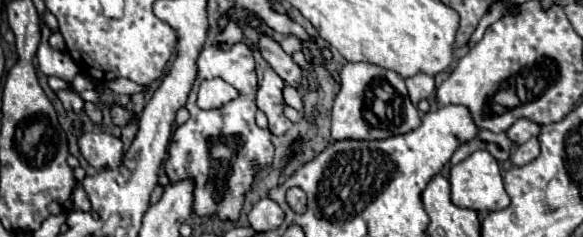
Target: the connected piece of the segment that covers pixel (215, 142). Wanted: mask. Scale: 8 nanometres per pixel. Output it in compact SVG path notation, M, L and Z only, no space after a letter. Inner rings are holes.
M235 43L229 51L217 49L217 47L205 47L199 53L197 59L197 77L195 77L195 87L191 87L191 95L187 99L187 111L189 119L175 129L171 143L169 143L169 159L165 163L165 171L169 175L171 183L177 183L179 179L195 179L195 203L193 203L193 213L199 217L207 215L217 215L221 221L237 221L239 213L243 209L245 195L253 189L253 185L259 181L259 175L267 171L273 165L273 155L275 155L275 145L271 143L271 131L269 129L259 129L255 125L255 91L257 91L257 75L255 75L255 61L247 45ZM221 77L229 85L233 85L239 91L239 97L219 109L209 109L201 111L195 101L197 101L197 89L203 79L213 79Z

